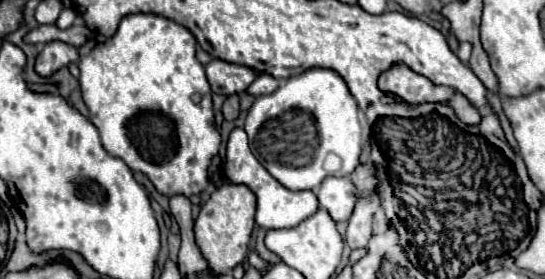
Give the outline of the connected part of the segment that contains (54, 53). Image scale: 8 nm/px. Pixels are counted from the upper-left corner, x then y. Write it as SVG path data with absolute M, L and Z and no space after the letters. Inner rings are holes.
M49 42L39 54L35 70L41 76L51 76L55 70L59 70L61 66L67 66L69 62L79 62L77 48L65 42Z

